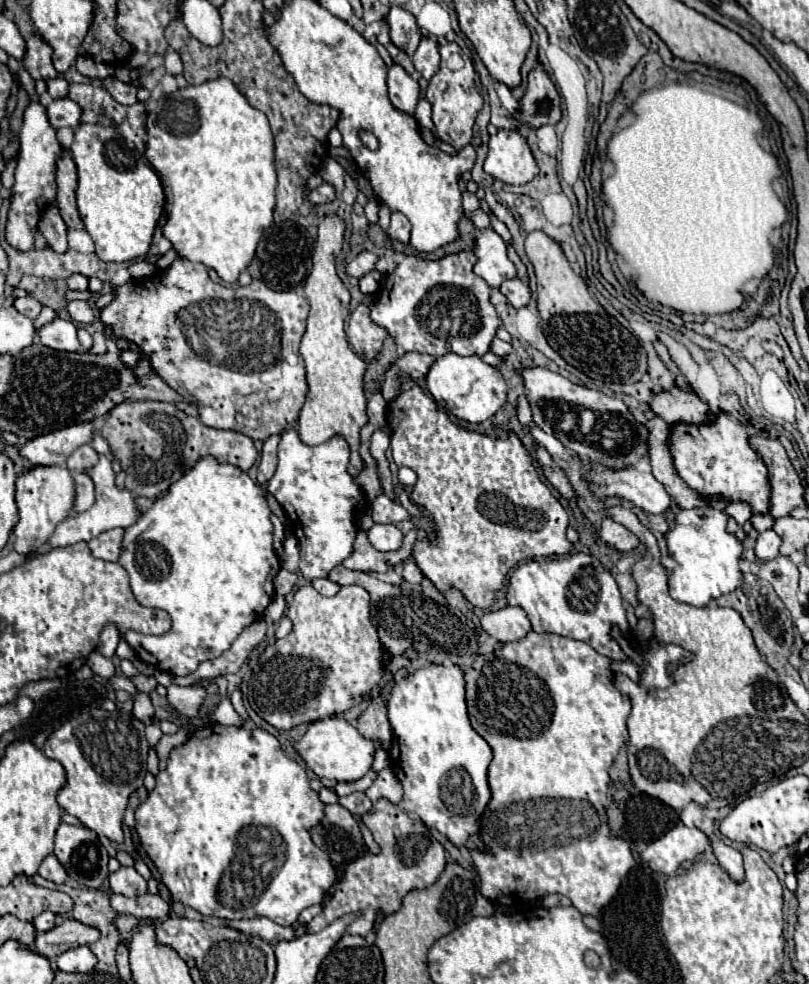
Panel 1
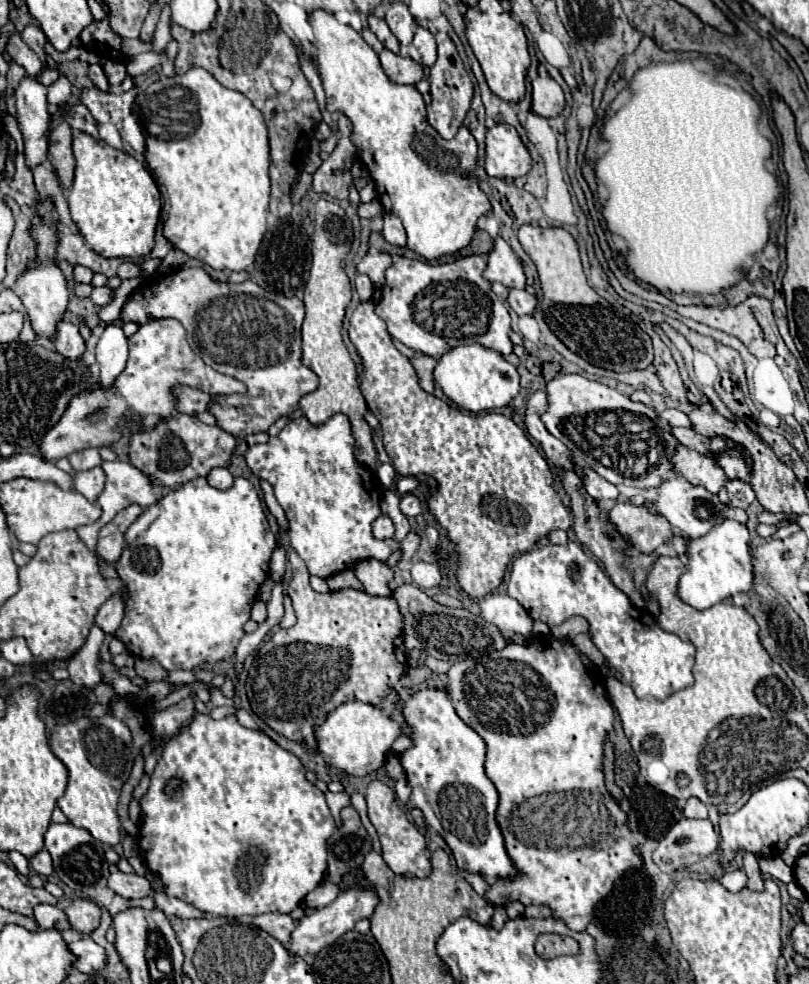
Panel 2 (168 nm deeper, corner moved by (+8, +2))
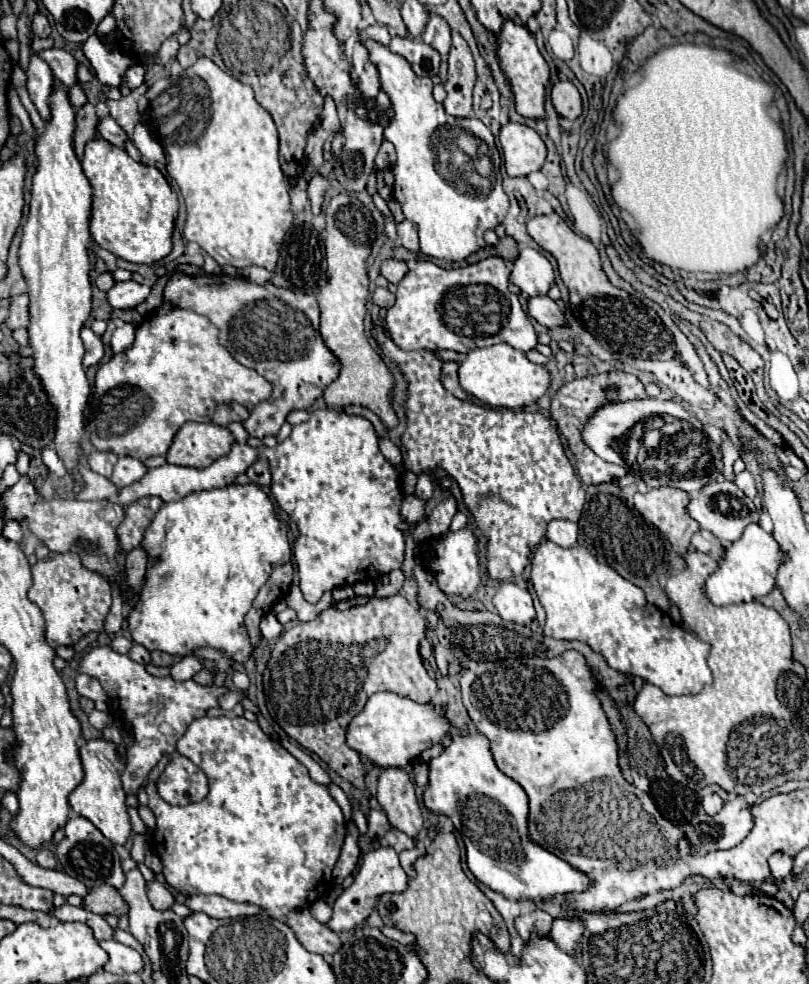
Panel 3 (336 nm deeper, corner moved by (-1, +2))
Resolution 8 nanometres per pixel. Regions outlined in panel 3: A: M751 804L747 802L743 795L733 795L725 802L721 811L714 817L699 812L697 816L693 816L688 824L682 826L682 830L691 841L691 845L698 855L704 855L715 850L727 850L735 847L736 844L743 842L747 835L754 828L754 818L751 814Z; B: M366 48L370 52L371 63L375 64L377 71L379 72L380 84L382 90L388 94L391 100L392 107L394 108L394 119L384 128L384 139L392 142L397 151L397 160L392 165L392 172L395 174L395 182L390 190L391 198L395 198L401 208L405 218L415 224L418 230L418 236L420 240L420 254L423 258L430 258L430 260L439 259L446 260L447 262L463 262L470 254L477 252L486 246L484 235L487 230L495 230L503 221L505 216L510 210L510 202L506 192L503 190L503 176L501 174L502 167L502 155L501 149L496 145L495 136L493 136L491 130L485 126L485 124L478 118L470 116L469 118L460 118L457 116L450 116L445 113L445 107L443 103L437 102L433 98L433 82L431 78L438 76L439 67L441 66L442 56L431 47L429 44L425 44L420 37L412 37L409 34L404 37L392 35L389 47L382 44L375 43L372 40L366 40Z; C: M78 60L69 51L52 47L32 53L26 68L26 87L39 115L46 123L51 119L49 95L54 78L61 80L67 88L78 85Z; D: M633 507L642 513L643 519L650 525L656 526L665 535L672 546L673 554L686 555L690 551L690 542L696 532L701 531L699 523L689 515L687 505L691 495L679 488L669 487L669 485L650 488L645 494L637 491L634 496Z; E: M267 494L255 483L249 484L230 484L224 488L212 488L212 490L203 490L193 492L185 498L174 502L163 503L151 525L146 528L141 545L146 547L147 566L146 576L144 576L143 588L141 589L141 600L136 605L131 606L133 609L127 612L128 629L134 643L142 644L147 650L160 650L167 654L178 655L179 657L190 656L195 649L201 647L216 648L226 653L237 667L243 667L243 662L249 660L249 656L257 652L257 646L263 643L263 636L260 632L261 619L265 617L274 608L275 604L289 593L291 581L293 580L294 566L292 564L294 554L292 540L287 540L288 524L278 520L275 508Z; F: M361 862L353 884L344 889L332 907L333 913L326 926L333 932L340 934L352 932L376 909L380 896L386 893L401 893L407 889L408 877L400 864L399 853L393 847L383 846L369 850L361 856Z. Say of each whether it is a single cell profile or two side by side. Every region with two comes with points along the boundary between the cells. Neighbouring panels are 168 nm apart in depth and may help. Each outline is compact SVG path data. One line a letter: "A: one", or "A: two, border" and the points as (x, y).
A: one
B: two, border (388, 49), (398, 53), (418, 75), (430, 78)
C: two, border (38, 53), (50, 67), (54, 77)
D: one
E: two, border (291, 563), (277, 565), (270, 572), (244, 616), (243, 623), (253, 653)
F: one

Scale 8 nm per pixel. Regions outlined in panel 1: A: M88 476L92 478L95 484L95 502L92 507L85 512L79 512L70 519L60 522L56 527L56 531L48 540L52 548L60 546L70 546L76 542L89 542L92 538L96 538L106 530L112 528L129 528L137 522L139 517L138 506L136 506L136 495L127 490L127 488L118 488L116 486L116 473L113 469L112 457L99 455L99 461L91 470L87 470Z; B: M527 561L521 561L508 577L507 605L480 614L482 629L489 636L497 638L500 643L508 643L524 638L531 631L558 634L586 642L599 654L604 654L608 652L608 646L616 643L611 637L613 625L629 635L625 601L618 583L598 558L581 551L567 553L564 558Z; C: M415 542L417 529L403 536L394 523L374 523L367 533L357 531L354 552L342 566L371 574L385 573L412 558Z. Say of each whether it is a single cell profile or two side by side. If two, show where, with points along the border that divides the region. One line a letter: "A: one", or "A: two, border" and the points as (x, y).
A: one
B: two, border (507, 605), (519, 605), (527, 613), (533, 630)
C: two, border (367, 533), (368, 541), (380, 551), (396, 549), (401, 543), (403, 536)

